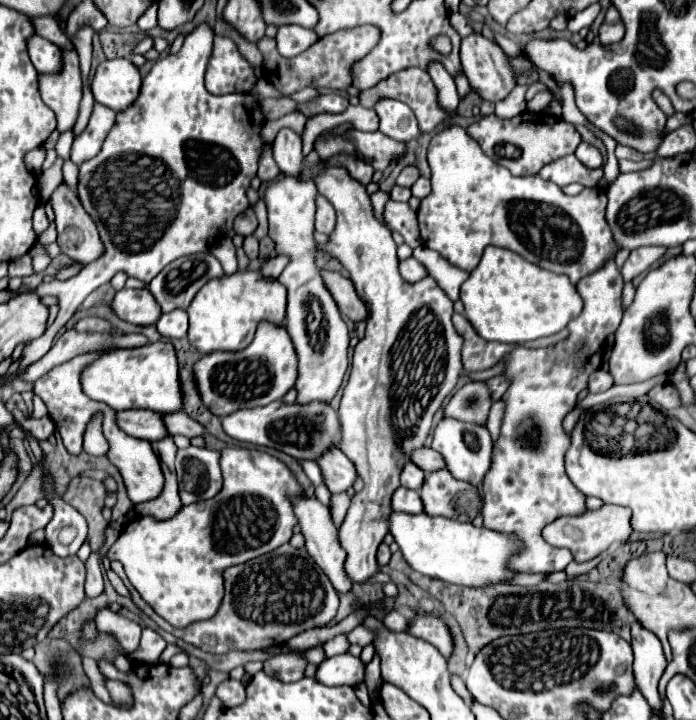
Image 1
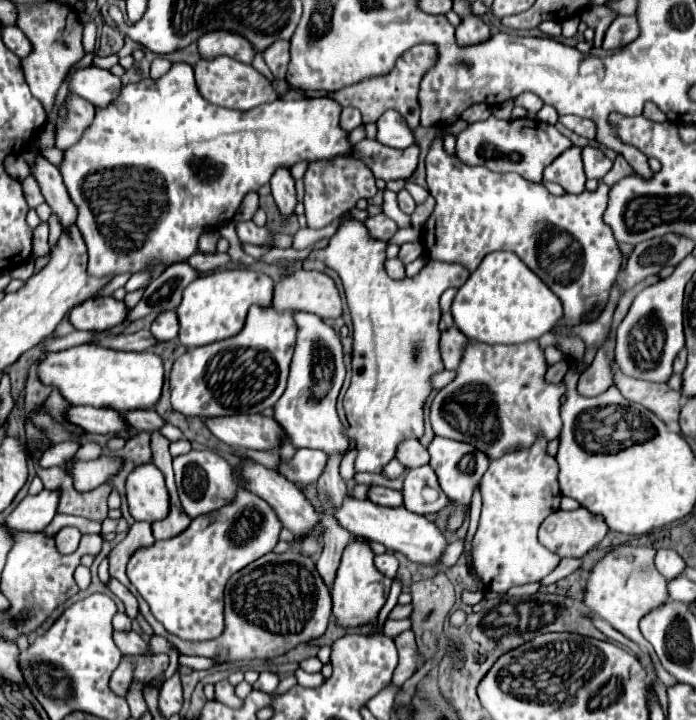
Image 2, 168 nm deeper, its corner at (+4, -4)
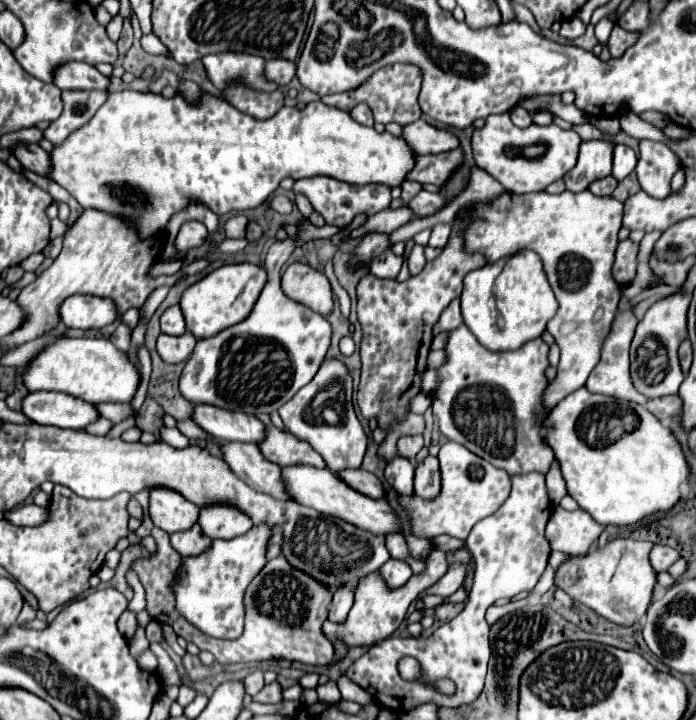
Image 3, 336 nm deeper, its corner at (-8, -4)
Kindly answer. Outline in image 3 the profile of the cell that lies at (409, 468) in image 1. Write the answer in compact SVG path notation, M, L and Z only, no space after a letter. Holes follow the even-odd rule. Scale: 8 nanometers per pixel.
M394 456L388 460L384 468L384 478L386 482L398 492L398 494L412 494L412 480L414 480L414 466L410 460L402 456Z

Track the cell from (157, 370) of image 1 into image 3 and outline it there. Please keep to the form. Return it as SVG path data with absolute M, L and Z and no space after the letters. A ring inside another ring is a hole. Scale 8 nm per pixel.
M58 338L46 348L42 348L32 362L22 372L24 386L34 390L56 390L64 392L90 404L102 402L130 402L140 376L138 368L130 364L128 356L122 354L110 340L106 338Z

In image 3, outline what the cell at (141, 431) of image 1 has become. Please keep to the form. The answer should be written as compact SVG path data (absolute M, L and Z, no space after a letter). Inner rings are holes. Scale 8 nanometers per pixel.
M28 392L22 400L22 412L28 420L56 426L82 430L90 422L98 420L98 412L92 404L66 396L62 392Z

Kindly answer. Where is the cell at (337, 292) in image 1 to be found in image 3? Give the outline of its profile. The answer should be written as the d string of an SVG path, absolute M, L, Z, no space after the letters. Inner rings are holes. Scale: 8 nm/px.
M294 262L284 270L282 292L322 316L332 310L332 288L328 278L308 264Z

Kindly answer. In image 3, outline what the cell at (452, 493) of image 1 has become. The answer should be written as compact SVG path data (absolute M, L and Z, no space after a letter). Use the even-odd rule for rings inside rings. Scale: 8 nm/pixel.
M426 456L416 464L414 492L422 498L434 498L440 492L440 468L436 456Z

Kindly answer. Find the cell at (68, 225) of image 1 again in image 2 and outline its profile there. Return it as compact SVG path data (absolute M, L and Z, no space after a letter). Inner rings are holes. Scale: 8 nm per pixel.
M38 156L32 174L40 184L46 204L52 208L52 214L58 216L62 230L66 232L70 226L76 224L76 206L72 206L72 200L68 196L68 190L64 188L60 170L52 166L44 156Z

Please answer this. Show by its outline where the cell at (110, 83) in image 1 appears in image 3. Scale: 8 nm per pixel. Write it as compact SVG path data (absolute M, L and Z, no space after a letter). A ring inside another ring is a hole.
M72 62L72 64L60 64L56 68L56 76L52 76L52 82L60 90L86 90L86 88L108 88L108 78L102 76L94 66L84 62Z

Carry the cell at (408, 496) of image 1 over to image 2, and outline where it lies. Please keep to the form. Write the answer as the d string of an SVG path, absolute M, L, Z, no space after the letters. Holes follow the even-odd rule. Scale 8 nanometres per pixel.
M372 486L368 492L368 498L374 504L390 506L390 508L398 508L404 504L404 496L400 490L392 490L392 488L384 488L384 486Z

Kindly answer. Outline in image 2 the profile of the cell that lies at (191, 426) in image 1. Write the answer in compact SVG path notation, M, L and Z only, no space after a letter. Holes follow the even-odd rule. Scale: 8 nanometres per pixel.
M144 410L144 412L126 412L124 418L128 420L130 426L134 426L136 430L146 430L146 432L156 432L160 430L166 420L160 418L160 414L156 410Z

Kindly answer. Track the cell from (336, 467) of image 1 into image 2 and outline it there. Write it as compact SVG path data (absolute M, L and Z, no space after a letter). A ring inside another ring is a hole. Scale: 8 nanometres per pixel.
M300 448L290 462L280 464L280 474L296 484L316 484L326 462L328 456L324 456L324 452Z

